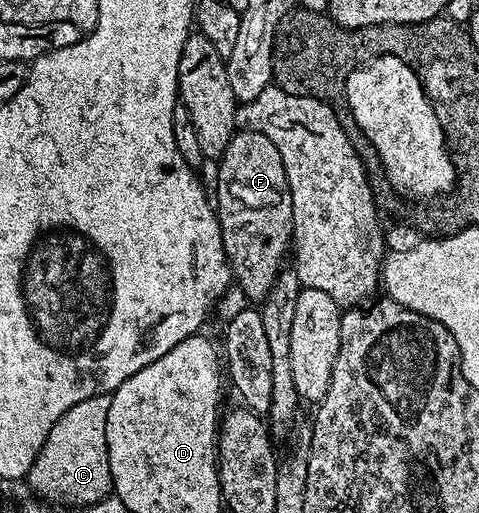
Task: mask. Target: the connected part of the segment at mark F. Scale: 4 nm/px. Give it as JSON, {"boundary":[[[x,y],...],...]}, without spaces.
{"boundary":[[[237,130],[216,166],[215,209],[217,223],[221,229],[225,259],[229,262],[229,273],[235,286],[238,286],[247,297],[263,300],[276,282],[279,271],[286,265],[293,240],[291,192],[287,182],[287,172],[279,156],[279,148],[275,148],[275,144],[271,144],[271,140],[263,136],[263,132]]]}

